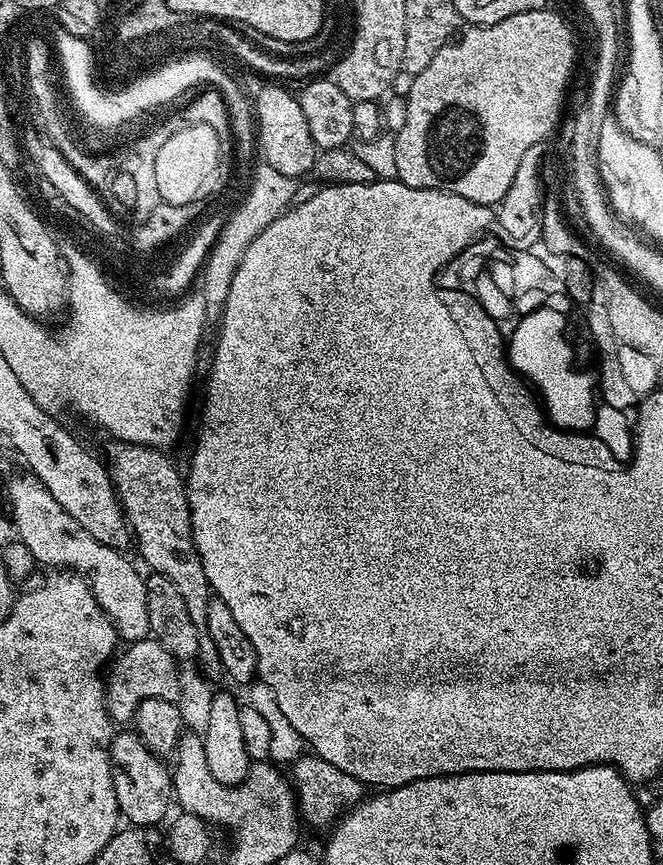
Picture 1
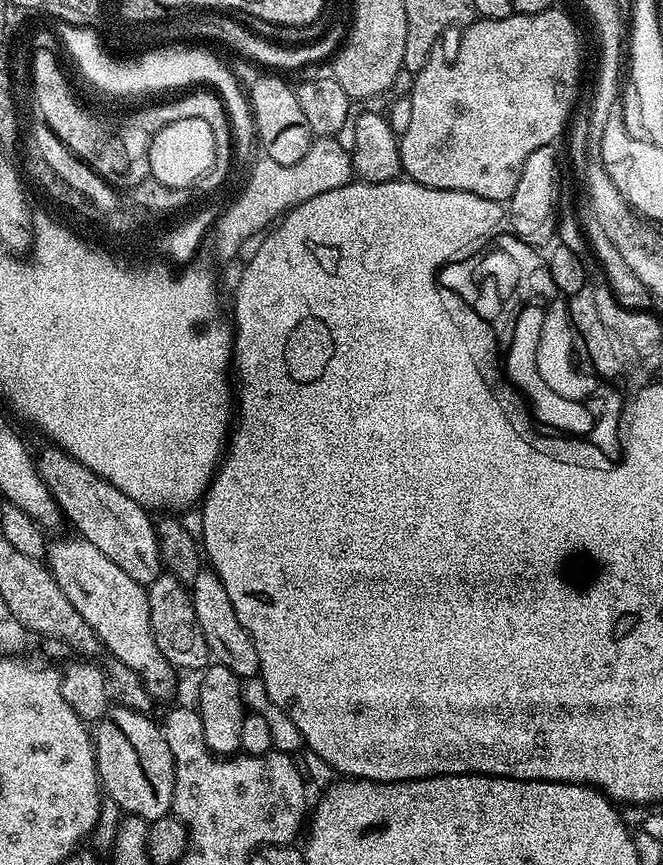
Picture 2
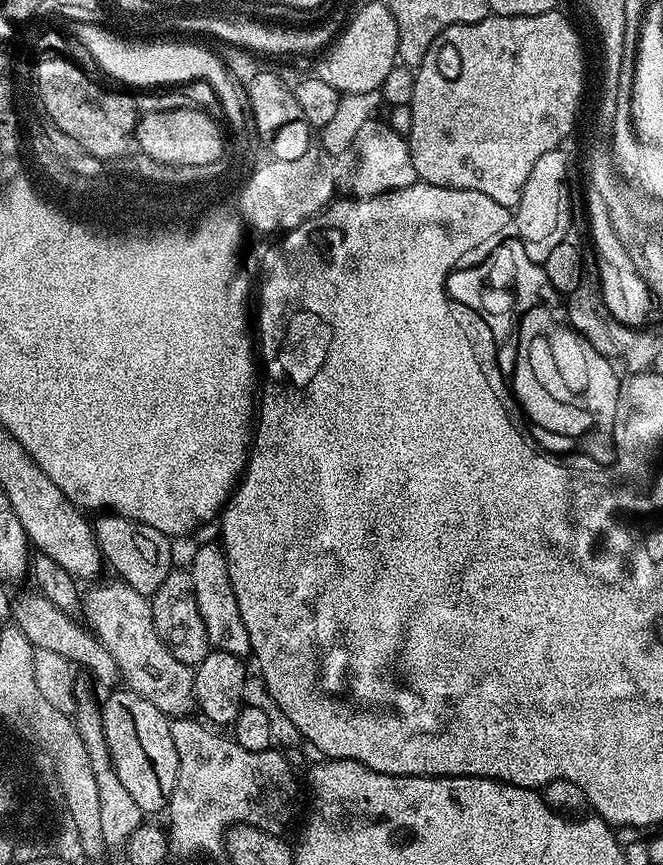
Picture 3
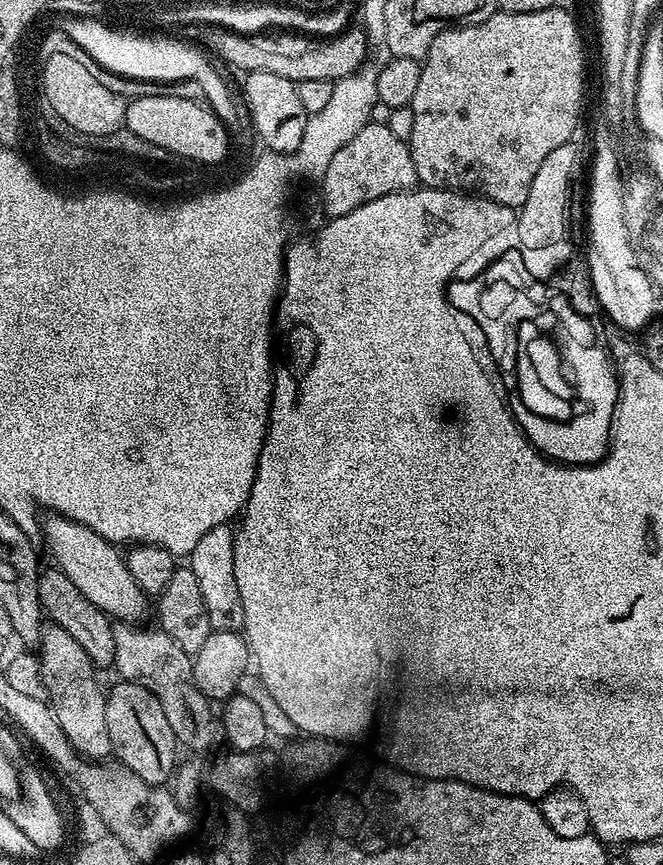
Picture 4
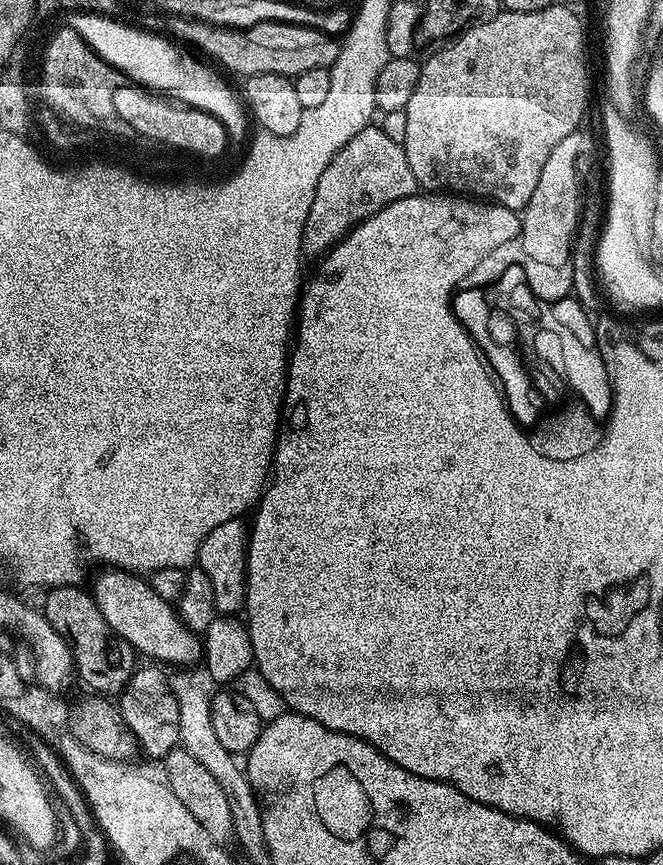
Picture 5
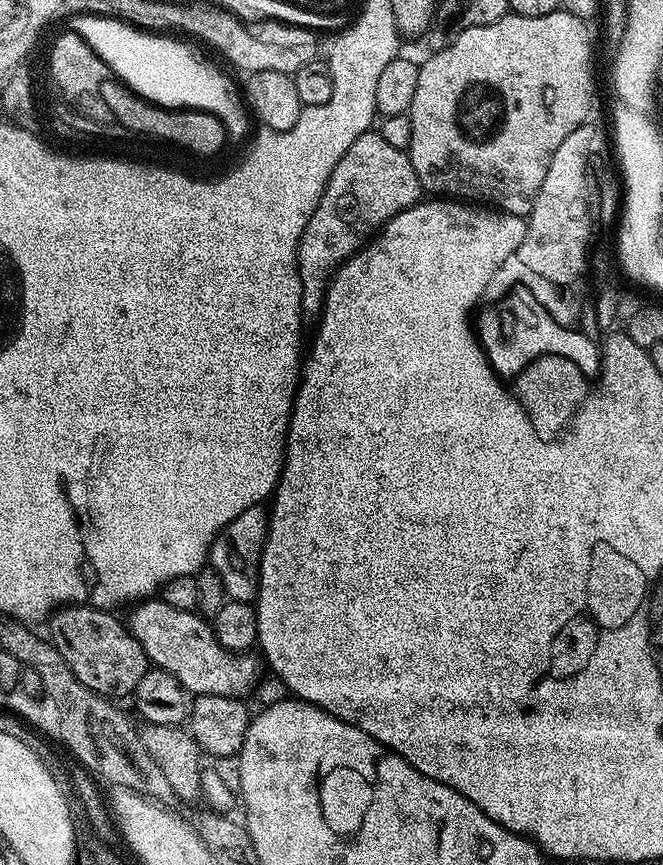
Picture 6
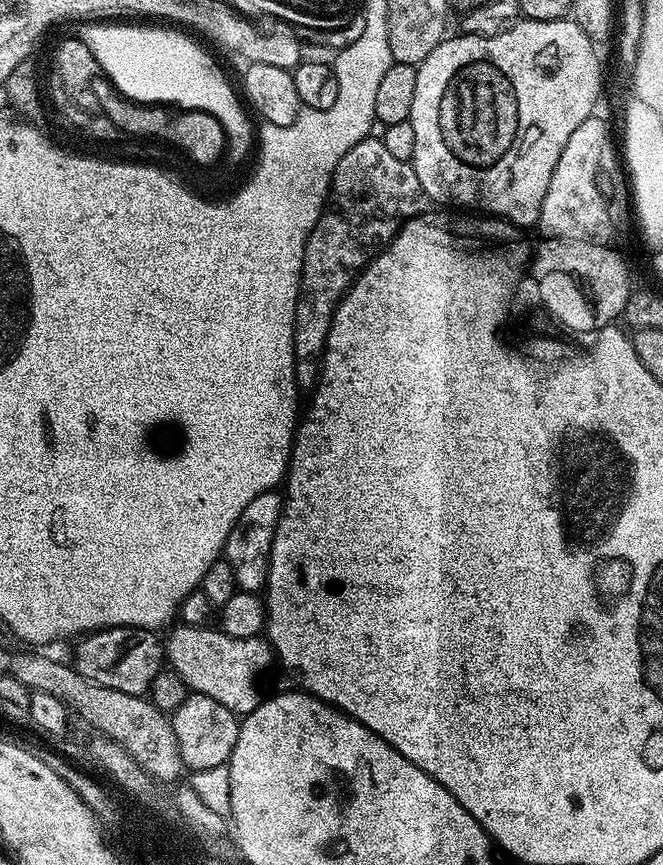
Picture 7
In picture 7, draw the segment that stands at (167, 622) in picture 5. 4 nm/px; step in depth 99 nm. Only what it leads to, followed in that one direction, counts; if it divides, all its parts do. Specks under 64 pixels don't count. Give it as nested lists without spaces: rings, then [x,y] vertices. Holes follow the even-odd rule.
[[[183,622],[177,623],[172,630],[166,636],[166,660],[171,671],[178,673],[193,693],[222,702],[222,706],[236,713],[237,717],[249,716],[262,699],[256,683],[267,681],[273,671],[274,653],[267,639],[263,635],[230,638],[230,634],[221,632],[219,627],[199,628]]]

